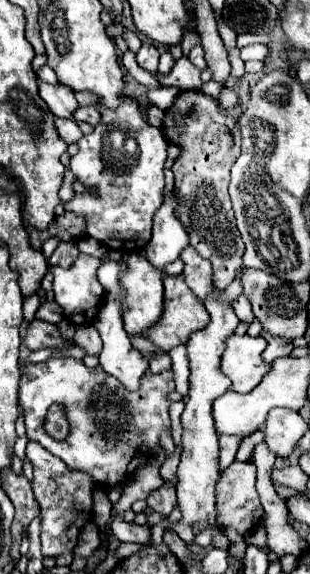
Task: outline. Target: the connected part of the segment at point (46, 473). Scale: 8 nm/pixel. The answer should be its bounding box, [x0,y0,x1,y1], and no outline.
[27,441,93,557]

